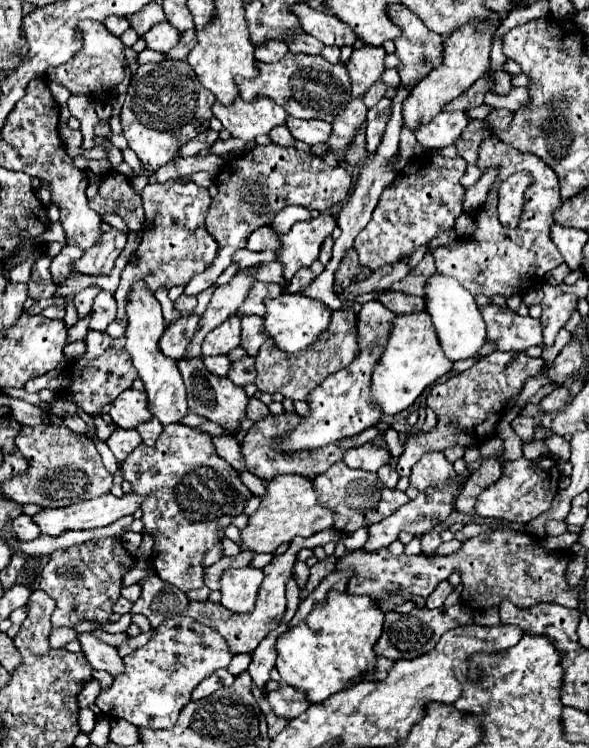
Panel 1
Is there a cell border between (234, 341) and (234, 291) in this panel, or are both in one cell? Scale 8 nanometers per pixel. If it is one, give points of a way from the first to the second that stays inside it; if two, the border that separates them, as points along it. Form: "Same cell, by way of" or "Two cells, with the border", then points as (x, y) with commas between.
Two cells, with the border (201, 356), (202, 343), (206, 335), (212, 329), (218, 327), (218, 325), (224, 323), (226, 319), (232, 318), (234, 315), (239, 316)

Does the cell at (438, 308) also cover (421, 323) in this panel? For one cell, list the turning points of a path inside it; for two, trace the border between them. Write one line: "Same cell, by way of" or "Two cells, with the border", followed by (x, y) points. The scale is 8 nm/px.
Two cells, with the border (425, 310), (431, 315), (440, 345), (444, 350), (444, 355), (447, 355), (448, 359), (455, 362)

